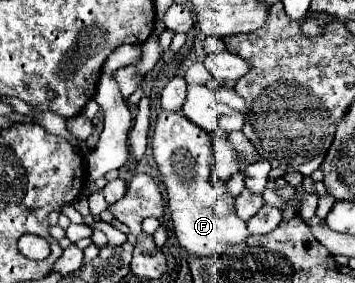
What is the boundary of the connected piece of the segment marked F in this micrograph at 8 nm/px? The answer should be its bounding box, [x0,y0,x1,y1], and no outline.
[153,111,249,257]

